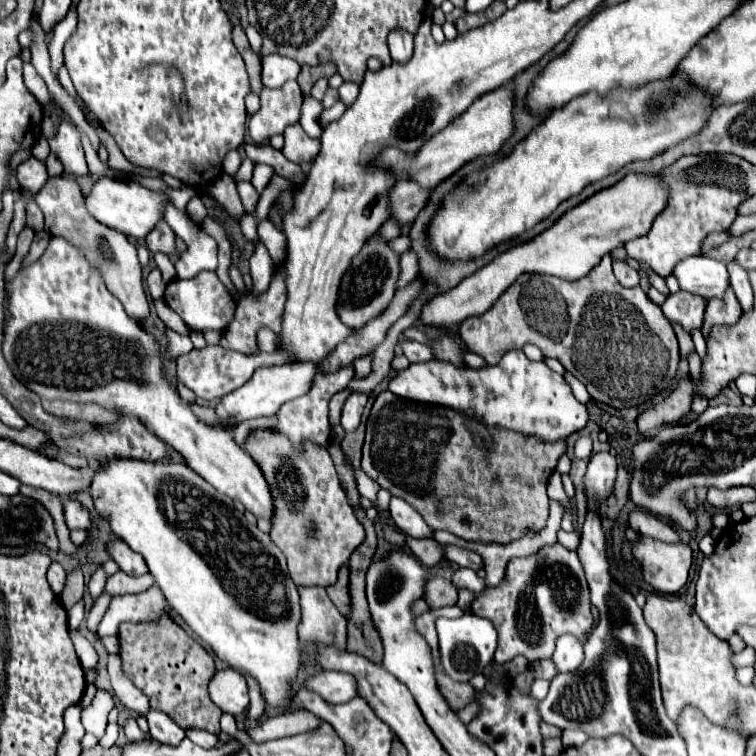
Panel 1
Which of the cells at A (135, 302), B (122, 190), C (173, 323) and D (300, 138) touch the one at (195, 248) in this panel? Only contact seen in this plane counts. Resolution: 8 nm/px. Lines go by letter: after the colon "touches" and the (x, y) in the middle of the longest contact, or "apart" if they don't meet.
A: apart
B: touches (165, 212)
C: apart
D: apart

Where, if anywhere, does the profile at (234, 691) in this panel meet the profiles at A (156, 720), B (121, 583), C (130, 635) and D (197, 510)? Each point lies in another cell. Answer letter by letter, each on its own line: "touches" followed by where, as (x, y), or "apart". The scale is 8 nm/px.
A: apart
B: apart
C: touches (210, 697)
D: touches (237, 670)

